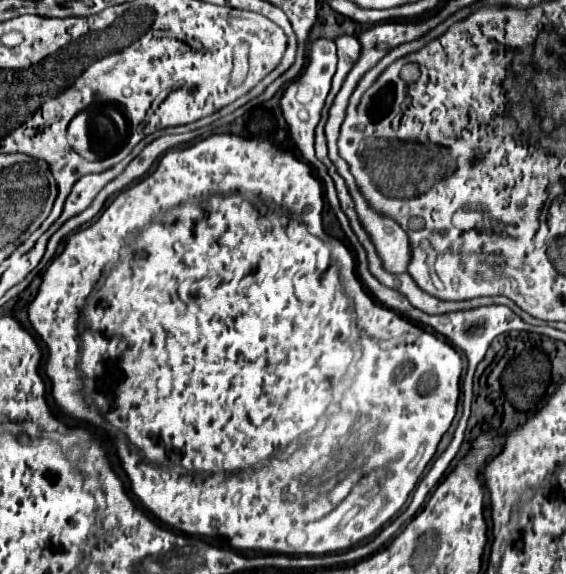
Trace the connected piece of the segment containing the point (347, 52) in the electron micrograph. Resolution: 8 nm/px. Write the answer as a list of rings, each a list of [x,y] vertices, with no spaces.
[[[340,36],[334,42],[338,46],[338,70],[336,70],[334,82],[332,82],[332,90],[334,90],[334,98],[336,98],[342,82],[346,80],[348,72],[352,70],[352,66],[356,64],[356,60],[360,58],[362,44],[354,36]]]

